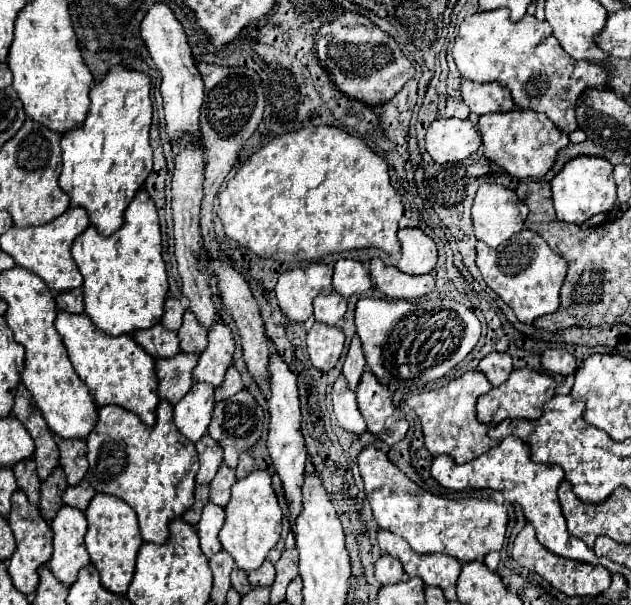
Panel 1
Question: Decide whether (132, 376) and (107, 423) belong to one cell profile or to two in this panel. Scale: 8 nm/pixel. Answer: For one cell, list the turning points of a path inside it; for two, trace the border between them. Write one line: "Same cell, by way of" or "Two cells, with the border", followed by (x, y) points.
Two cells, with the border (99, 408), (106, 405), (119, 405), (135, 413), (148, 427), (152, 427), (152, 425), (156, 424), (156, 409), (159, 400)

